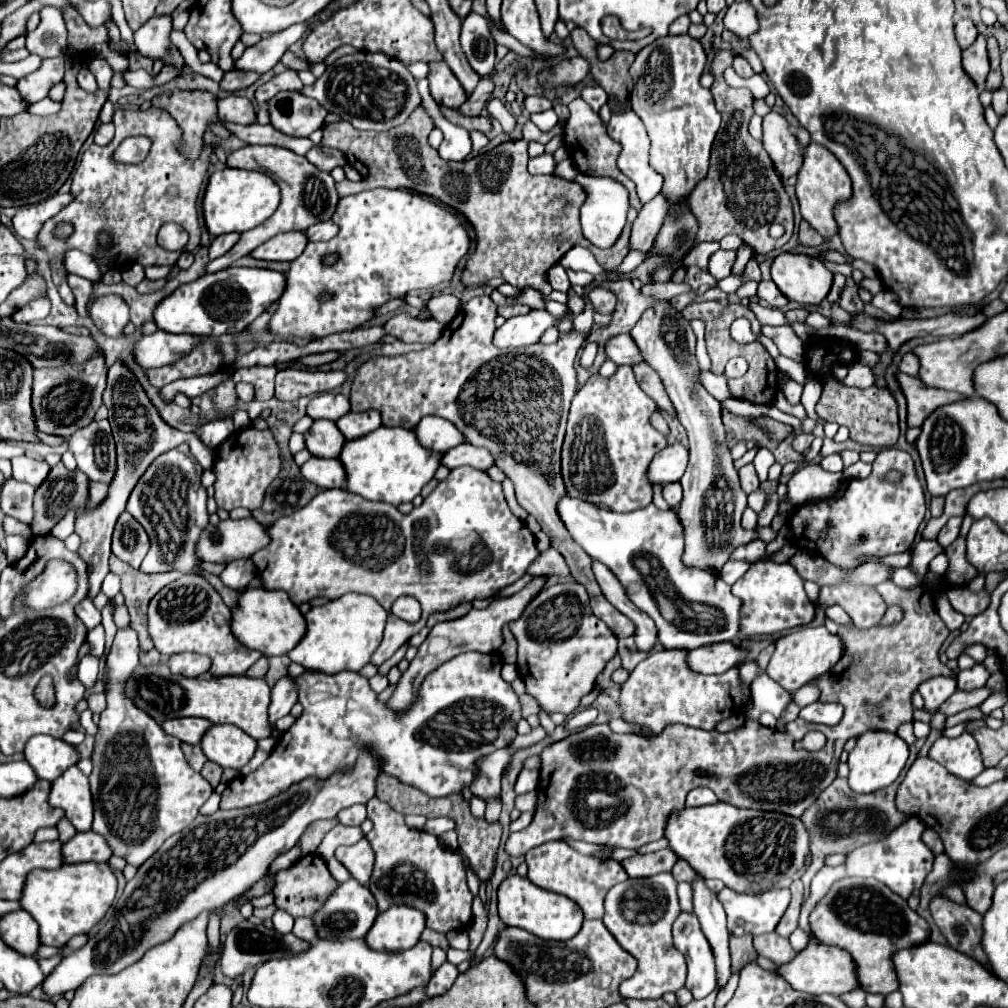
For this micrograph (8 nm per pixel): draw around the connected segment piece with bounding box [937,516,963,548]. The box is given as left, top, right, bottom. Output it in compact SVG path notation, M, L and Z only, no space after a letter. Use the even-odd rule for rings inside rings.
M957 516L957 518L949 518L949 522L941 528L939 536L937 536L937 542L941 548L947 548L951 542L955 542L955 538L959 536L959 526L961 526L963 518Z

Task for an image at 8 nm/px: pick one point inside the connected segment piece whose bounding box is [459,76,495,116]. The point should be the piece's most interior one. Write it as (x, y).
(483, 92)

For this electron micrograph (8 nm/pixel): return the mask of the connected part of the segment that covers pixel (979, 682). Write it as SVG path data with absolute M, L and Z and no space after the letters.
M975 664L971 670L963 670L963 672L957 674L957 680L959 680L957 688L965 690L965 692L975 690L975 688L983 688L983 684L987 682L989 676L991 674L985 670L983 664Z

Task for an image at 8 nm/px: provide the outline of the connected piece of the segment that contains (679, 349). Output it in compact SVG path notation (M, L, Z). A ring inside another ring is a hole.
M655 300L641 320L631 330L633 340L641 348L645 362L657 370L665 390L677 410L677 420L685 426L689 436L689 466L681 478L683 502L679 518L685 526L685 554L683 562L705 568L715 574L721 572L729 554L739 546L733 538L741 514L747 508L747 494L739 486L739 476L733 470L733 458L727 448L727 436L721 422L721 404L699 382L699 366L695 360L695 334L689 322L669 300ZM733 502L733 514L731 514Z

